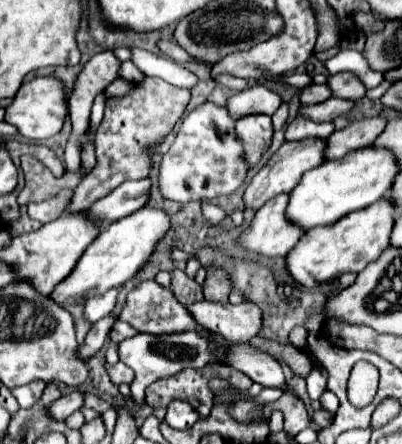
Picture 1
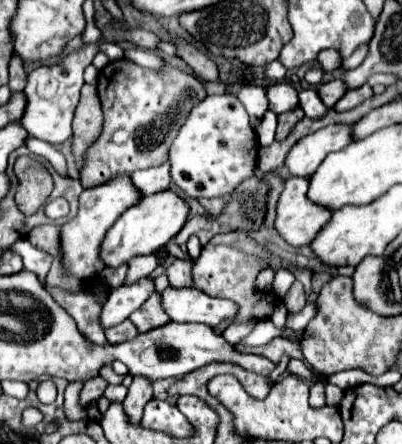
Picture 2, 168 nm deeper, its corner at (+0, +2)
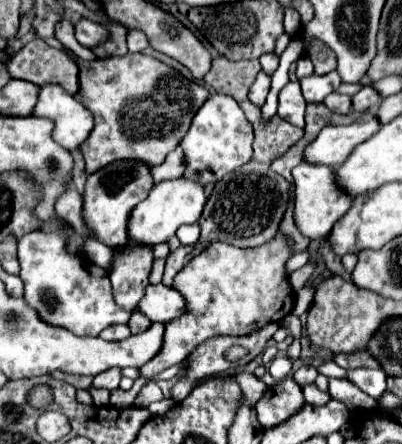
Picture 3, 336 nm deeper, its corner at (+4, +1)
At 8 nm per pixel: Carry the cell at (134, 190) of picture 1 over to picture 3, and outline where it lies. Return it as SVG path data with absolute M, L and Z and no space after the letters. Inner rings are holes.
M180 145L172 153L168 153L168 157L162 165L156 165L152 169L154 183L160 183L164 179L176 179L182 175L184 175L184 151L180 149Z

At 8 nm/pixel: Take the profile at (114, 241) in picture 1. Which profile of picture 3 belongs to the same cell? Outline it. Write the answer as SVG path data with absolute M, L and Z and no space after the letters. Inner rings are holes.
M184 177L160 181L150 191L150 197L144 199L140 205L136 205L136 209L132 211L130 221L128 221L128 235L130 239L138 239L138 241L142 239L142 243L146 245L164 243L176 233L180 225L196 223L198 217L202 215L204 205L206 205L204 185L196 181L184 181Z

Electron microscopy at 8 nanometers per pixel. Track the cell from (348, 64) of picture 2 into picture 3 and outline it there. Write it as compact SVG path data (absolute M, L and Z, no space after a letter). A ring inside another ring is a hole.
M336 71L328 73L328 75L308 75L304 79L300 79L302 85L302 93L304 99L308 103L320 103L324 101L326 95L330 95L332 91L336 91L336 87L340 85L340 75Z

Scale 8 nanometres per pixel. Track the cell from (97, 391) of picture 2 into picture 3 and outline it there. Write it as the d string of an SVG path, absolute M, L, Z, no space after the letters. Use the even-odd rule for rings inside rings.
M108 369L108 371L100 373L100 375L96 375L92 385L94 385L94 387L104 387L104 389L110 389L110 391L112 391L112 389L118 387L120 379L122 379L120 369Z

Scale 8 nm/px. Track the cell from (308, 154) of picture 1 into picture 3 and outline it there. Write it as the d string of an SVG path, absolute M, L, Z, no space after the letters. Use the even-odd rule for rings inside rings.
M376 111L362 113L354 123L344 127L324 127L320 135L306 147L306 161L322 163L330 167L342 165L356 145L368 141L380 129Z

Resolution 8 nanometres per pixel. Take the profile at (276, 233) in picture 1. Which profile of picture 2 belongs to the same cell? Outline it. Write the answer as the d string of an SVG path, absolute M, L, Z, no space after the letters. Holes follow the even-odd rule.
M288 178L276 206L276 230L286 244L300 248L308 246L316 232L330 220L332 212L306 198L308 180Z

